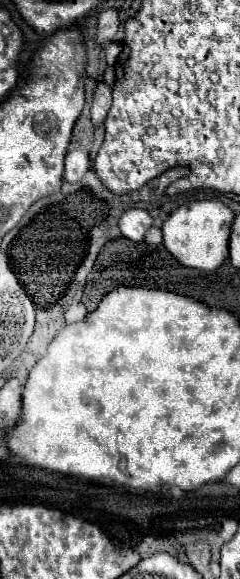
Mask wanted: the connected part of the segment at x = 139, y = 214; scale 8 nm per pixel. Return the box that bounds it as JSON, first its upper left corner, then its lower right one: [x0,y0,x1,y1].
[119,209,153,243]

